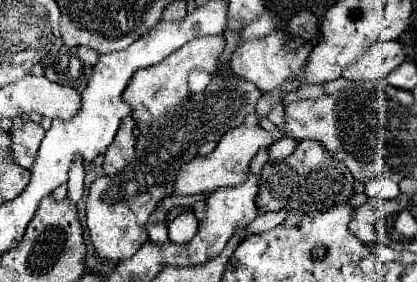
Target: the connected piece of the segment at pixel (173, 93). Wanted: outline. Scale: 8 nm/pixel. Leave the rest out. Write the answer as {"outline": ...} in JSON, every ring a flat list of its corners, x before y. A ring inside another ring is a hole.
{"outline":[[222,34,194,38,194,40,190,40,190,44,184,44,182,48,178,48,178,52,172,52,162,64,138,70,134,74,134,80,128,84,126,94,124,94,124,100,128,104,132,104,132,108,134,108,134,118,138,122,150,124,158,116,166,114,166,110,170,110,178,102,182,102,188,96,188,84,186,84,188,72,194,68,202,68,206,72,216,72,218,62,220,62,220,54,224,52,224,48,226,48,226,40]]}

